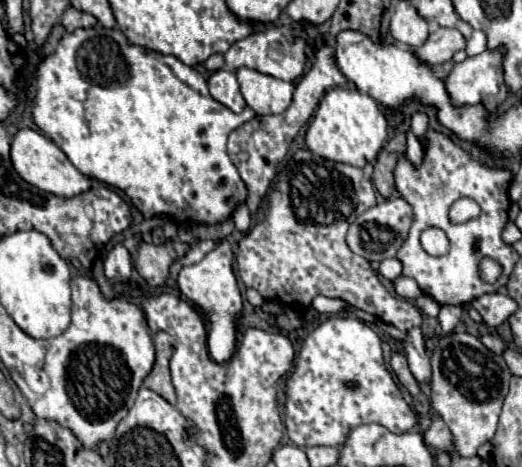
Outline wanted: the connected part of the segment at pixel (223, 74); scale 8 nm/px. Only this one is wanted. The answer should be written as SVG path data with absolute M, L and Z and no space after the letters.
M221 68L209 76L209 92L215 100L219 100L223 106L231 108L233 112L241 112L245 108L245 100L239 92L239 84L233 72Z

